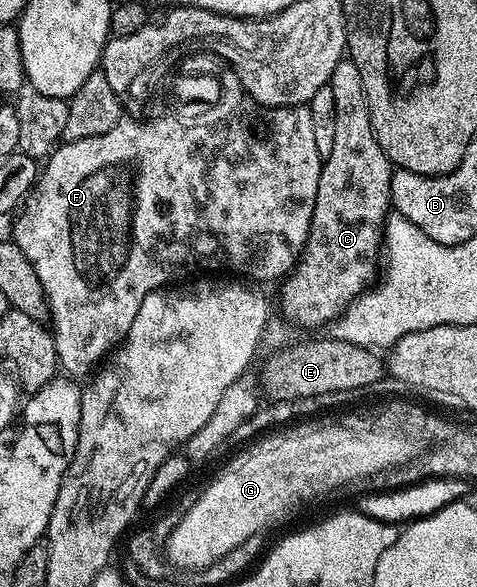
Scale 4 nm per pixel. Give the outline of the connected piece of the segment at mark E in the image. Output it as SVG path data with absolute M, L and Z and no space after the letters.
M333 337L327 338L327 341L308 341L304 345L292 345L288 349L282 349L266 366L262 369L262 385L260 381L260 389L270 396L271 402L276 401L299 401L300 399L308 399L309 397L319 397L320 395L328 395L329 393L339 393L340 391L352 391L353 389L369 390L369 385L374 385L381 379L382 373L384 377L384 361L377 357L377 352L374 349L365 349L356 343L348 343L347 341L337 341Z

